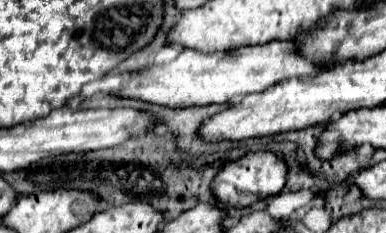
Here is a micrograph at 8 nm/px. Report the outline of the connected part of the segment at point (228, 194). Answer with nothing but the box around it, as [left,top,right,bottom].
[211,150,289,208]

